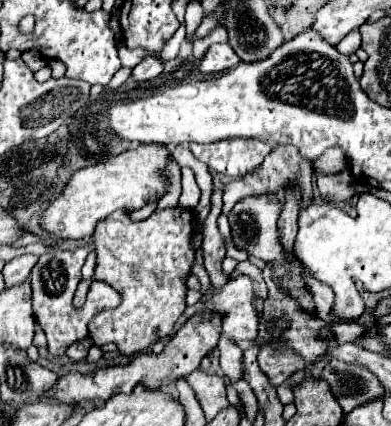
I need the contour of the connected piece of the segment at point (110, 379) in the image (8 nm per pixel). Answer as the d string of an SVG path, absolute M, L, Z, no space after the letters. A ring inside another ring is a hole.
M205 314L205 318L189 318L181 330L167 342L165 350L159 354L139 354L135 356L129 364L117 364L117 366L107 366L107 368L97 368L91 374L79 374L79 372L71 372L65 376L59 376L55 386L51 386L49 394L59 400L59 402L91 402L91 400L109 400L115 394L131 394L133 388L137 384L141 384L143 388L149 390L159 390L161 386L167 386L171 382L177 382L179 378L185 378L187 374L191 374L193 370L199 368L203 356L207 356L219 342L221 336L221 318L217 318L217 314Z

